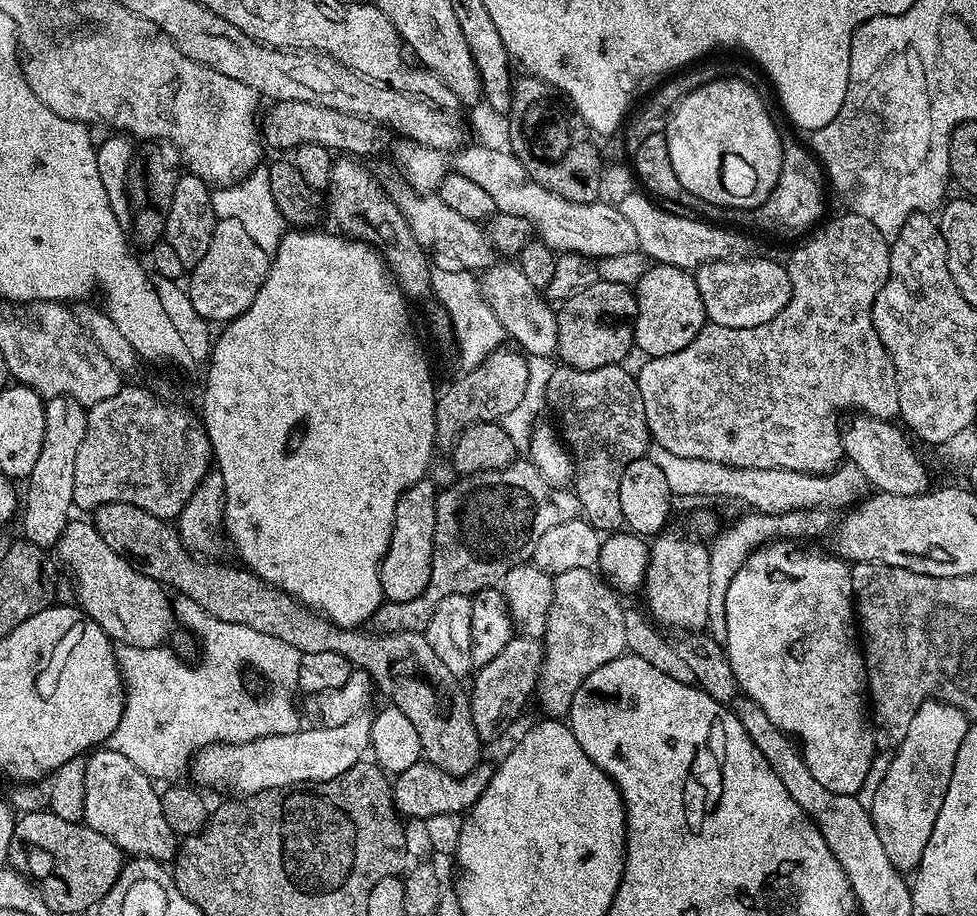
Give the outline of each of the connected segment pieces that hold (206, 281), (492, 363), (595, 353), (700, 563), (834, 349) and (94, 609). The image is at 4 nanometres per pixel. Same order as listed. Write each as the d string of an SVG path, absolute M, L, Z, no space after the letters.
M234 218L217 219L214 226L214 238L210 238L210 246L202 262L190 269L186 289L194 310L207 322L227 322L241 316L254 302L258 290L262 290L262 282L266 282L266 274L270 263L270 253L262 250L250 234L246 234L242 222L234 222Z
M501 346L489 354L474 370L460 377L441 391L436 398L436 442L441 449L451 449L456 440L472 424L503 421L504 415L526 396L528 360L512 346Z
M597 279L590 290L578 294L574 298L563 301L556 312L558 322L558 342L556 352L561 356L563 363L569 368L585 368L594 370L598 366L610 366L627 361L628 351L633 351L634 322L636 321L636 298L633 289L627 284L606 282Z
M672 531L651 541L642 595L648 599L651 619L657 625L676 628L672 630L677 633L698 632L707 629L710 614L710 548Z
M845 211L844 216L825 219L786 259L789 272L792 297L777 317L764 322L760 326L749 329L731 329L712 323L705 323L704 329L686 346L686 350L678 350L678 354L653 356L645 359L640 372L635 373L636 385L642 396L642 406L646 410L648 435L654 441L655 447L670 450L670 454L678 454L678 458L698 458L706 462L728 464L731 468L757 468L758 470L798 470L806 474L822 475L832 472L845 459L841 444L842 424L836 421L836 415L849 408L852 414L863 414L878 420L891 421L899 417L898 382L894 362L890 362L890 354L886 346L878 338L874 330L872 307L874 298L888 281L890 274L890 240L870 222L870 218L862 218L857 212Z
M69 519L68 525L62 530L60 540L57 542L55 555L60 555L62 563L68 567L72 575L72 584L76 587L76 600L81 612L85 612L116 644L129 644L139 648L158 648L165 643L164 640L172 632L172 627L177 627L178 621L174 611L173 601L168 601L169 593L160 581L150 578L127 556L122 556L114 551L98 534L95 523L84 520Z

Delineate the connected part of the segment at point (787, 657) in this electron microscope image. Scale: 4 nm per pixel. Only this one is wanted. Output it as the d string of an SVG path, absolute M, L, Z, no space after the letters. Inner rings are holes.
M773 540L770 544L764 544L754 554L750 554L750 558L746 558L742 570L738 570L738 574L730 578L730 590L726 592L726 602L724 603L726 606L726 651L728 661L734 670L734 678L739 691L747 699L758 702L758 706L762 706L762 710L766 710L766 714L769 716L770 722L774 722L774 726L778 726L782 731L788 733L789 737L798 741L799 751L803 755L810 774L814 774L814 778L818 778L818 782L822 782L822 786L826 786L826 790L834 790L834 794L854 796L859 793L862 782L866 782L866 774L870 774L872 760L878 754L876 740L872 737L870 727L870 708L866 703L866 693L860 688L860 672L863 668L850 668L852 664L842 664L840 662L842 660L840 652L834 652L836 648L832 644L828 646L826 634L820 628L820 624L842 624L842 618L854 618L852 569L845 561L835 555L819 556L816 552L803 552L800 548L803 547L787 540ZM838 662L840 662L840 674L820 674L820 670L824 670L824 668L830 668L830 670L832 670L832 666L836 668Z

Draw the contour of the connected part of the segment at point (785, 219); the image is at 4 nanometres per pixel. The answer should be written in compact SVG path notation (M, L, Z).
M785 131L781 135L782 166L778 174L778 182L766 200L762 201L757 208L732 211L726 208L719 208L717 204L711 204L704 200L704 209L700 211L699 215L703 219L715 222L720 226L729 224L739 226L741 229L757 228L760 232L773 232L776 236L801 235L800 237L803 237L805 234L811 233L826 216L826 213L824 213L826 173L821 161L807 147L804 149L796 141L797 133L795 131L792 132Z

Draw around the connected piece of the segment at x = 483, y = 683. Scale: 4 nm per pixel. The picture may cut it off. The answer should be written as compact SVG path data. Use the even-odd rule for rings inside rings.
M519 634L513 635L513 638L510 642L506 642L505 648L501 650L496 657L491 660L491 662L486 662L486 666L482 666L481 668L475 669L474 677L476 676L476 681L473 682L472 688L470 684L470 699L472 701L472 717L474 718L474 730L480 735L481 741L488 742L488 740L496 740L500 735L503 734L504 731L507 730L508 727L511 726L512 723L515 722L516 719L520 716L520 711L523 710L524 707L528 704L528 699L532 700L534 693L537 691L537 684L539 682L539 674L542 670L543 666L543 658L544 658L544 646L540 640L535 640L534 638L530 638L529 636L521 636Z

